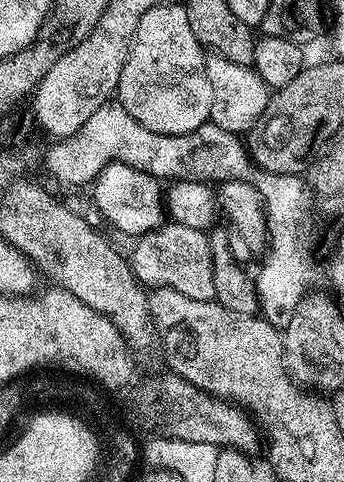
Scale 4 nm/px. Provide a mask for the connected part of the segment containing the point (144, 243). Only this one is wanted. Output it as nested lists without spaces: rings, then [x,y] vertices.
[[[171,221],[158,227],[136,240],[133,253],[131,252],[132,271],[139,282],[149,287],[165,286],[183,293],[194,300],[210,302],[215,298],[216,279],[215,279],[215,261],[216,256],[209,243],[209,235],[193,227],[187,227],[183,224]]]

